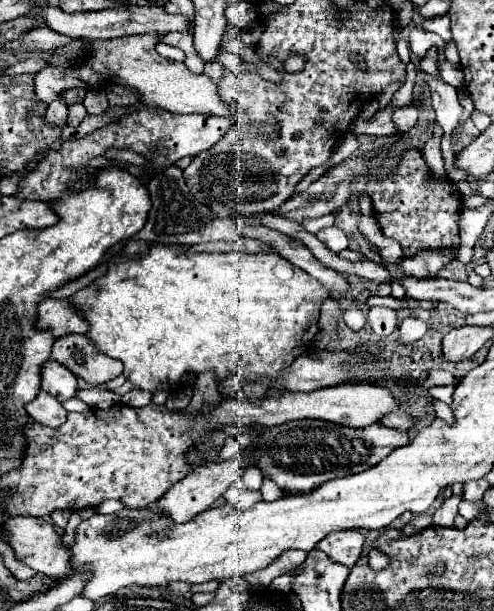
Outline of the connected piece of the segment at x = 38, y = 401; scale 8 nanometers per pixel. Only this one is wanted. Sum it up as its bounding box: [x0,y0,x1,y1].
[25,390,67,428]

